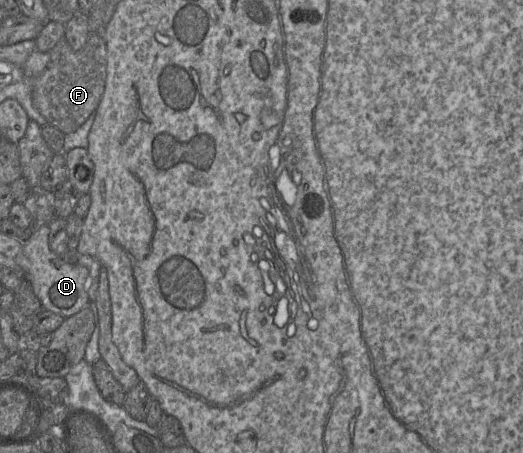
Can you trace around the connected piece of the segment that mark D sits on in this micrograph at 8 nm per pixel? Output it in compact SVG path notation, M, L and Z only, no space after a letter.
M43 225L37 231L28 234L16 256L16 264L31 284L43 309L67 318L84 307L89 307L89 271L84 266L66 263L60 256L53 253L49 247L48 237L48 225Z

